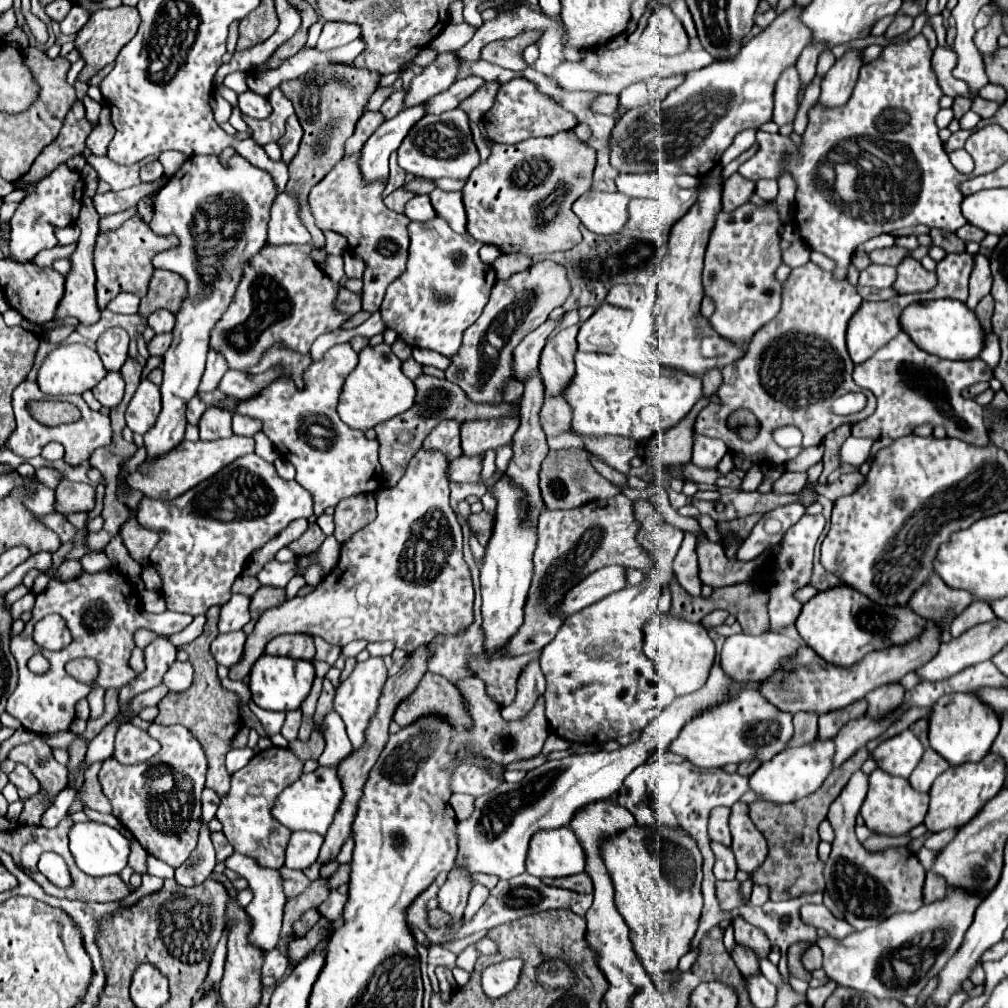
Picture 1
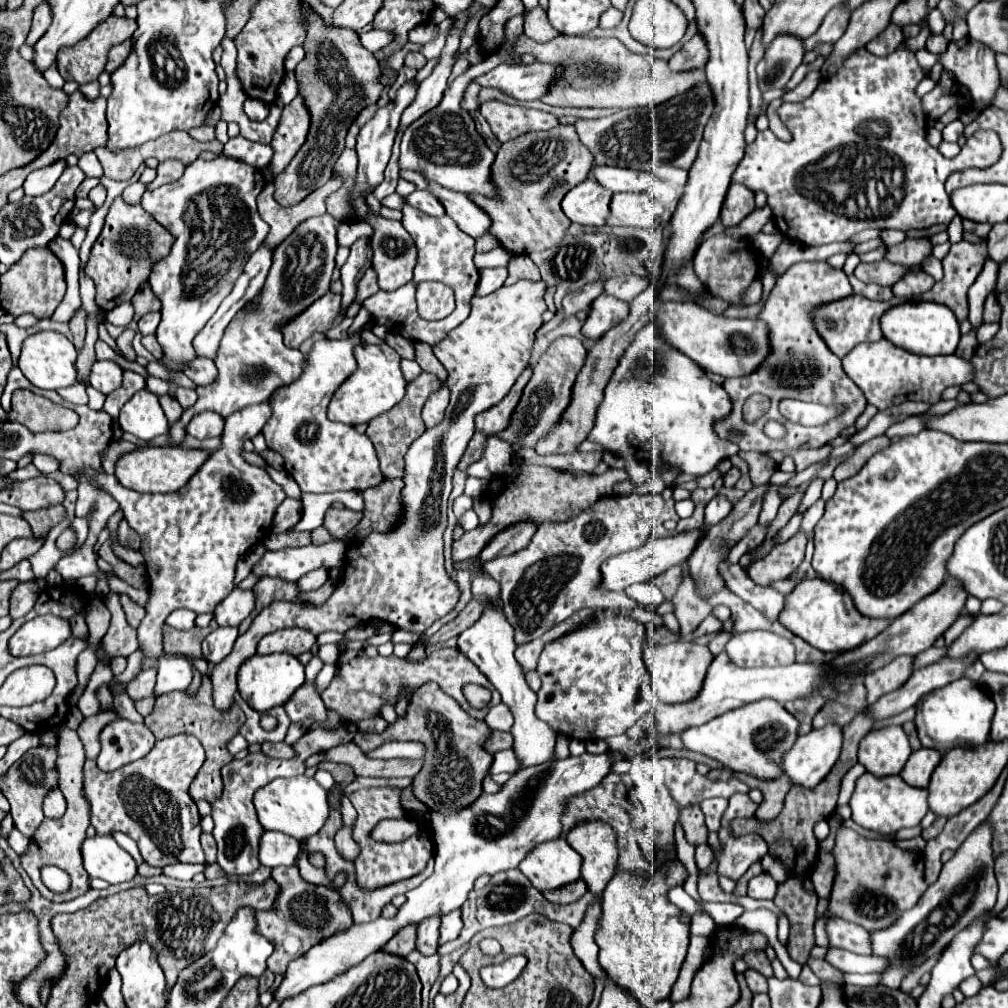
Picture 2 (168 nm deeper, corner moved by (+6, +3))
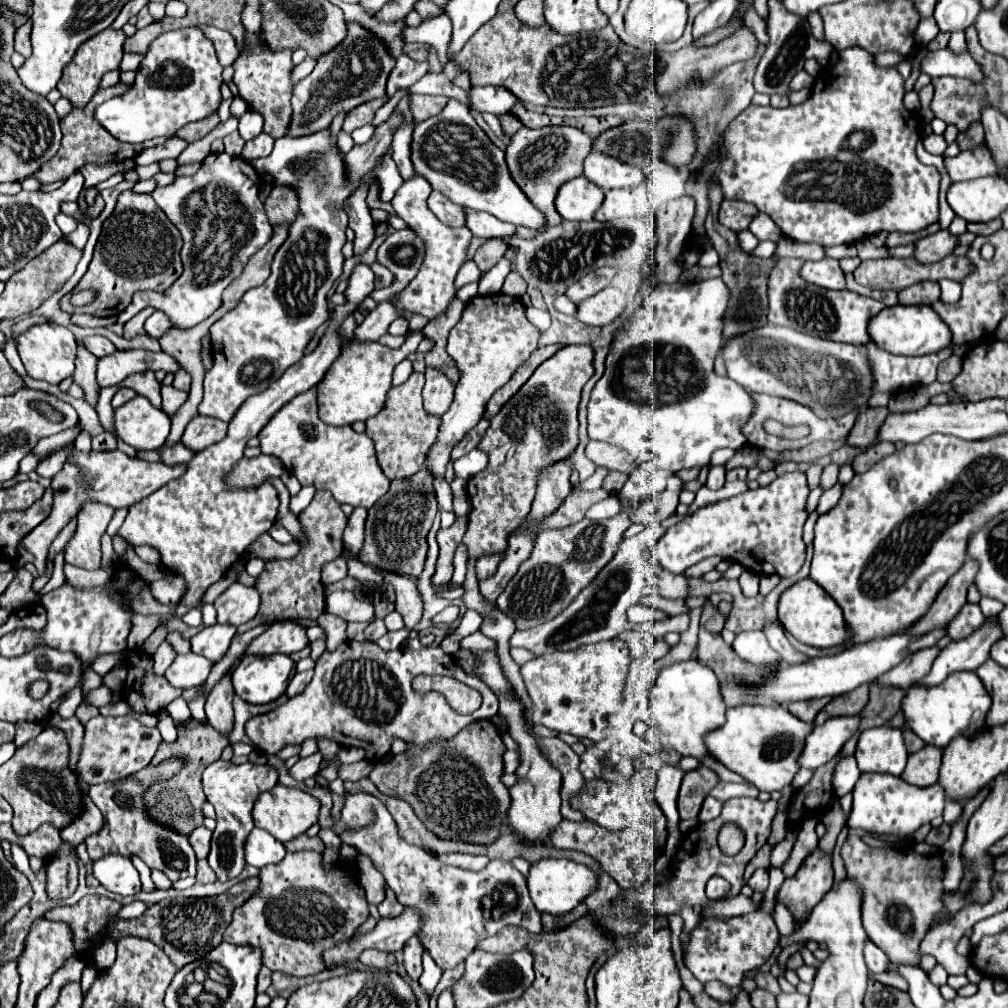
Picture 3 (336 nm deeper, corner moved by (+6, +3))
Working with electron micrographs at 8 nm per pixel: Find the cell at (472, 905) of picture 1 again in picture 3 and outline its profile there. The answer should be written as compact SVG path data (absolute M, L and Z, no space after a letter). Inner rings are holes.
M424 953L424 973L418 983L428 997L432 997L432 991L434 991L436 983L440 981L440 975L442 975L442 971L438 969L438 965L428 957L428 953Z

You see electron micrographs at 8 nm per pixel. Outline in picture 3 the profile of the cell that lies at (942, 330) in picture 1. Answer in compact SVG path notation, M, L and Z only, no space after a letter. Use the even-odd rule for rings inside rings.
M916 305L916 307L884 307L872 321L868 323L870 339L884 351L892 355L930 355L950 345L950 329L948 325L938 317L938 313L928 305Z

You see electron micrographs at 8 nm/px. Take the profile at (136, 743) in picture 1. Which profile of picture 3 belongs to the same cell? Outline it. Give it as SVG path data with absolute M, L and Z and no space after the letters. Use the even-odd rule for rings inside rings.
M98 715L84 725L84 741L76 763L76 773L88 785L126 779L138 773L140 769L144 769L152 761L160 741L162 737L156 727L150 729L142 725L138 719L134 719L132 715L124 715L124 717Z

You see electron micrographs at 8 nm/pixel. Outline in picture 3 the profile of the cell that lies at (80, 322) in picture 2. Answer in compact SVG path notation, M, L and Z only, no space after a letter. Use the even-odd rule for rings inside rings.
M80 345L80 353L76 357L76 371L74 371L74 381L84 389L84 399L88 401L90 407L96 407L100 385L96 383L96 361L92 353L88 353Z

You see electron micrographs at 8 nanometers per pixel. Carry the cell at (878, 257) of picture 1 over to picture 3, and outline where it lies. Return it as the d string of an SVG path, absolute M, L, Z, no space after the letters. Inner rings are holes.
M938 231L934 235L928 235L916 243L914 259L920 263L936 263L944 257L948 257L958 245L958 237L950 231Z

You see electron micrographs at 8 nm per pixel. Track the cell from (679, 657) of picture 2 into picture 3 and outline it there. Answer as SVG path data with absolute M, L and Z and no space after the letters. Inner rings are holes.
M690 659L670 665L658 675L650 695L650 713L658 721L674 751L678 751L680 755L704 759L710 755L704 743L704 735L724 725L726 703L722 699L720 683L712 669L700 665L696 659Z

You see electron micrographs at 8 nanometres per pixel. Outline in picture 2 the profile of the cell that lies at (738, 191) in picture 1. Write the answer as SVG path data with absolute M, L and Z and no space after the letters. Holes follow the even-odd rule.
M732 183L728 187L724 205L722 205L722 213L720 213L720 221L724 225L736 225L740 223L748 213L752 213L756 209L754 205L754 193L740 183Z

